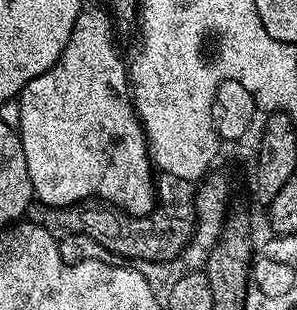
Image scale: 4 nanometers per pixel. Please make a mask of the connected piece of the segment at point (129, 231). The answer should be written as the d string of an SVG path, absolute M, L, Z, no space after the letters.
M161 173L159 177L154 182L156 204L149 214L125 214L123 210L107 204L77 204L59 208L39 208L40 210L36 208L31 211L30 218L53 232L90 236L90 240L98 240L98 244L106 248L109 255L117 254L120 257L117 259L131 260L136 264L168 264L179 259L184 247L192 239L192 231L196 229L197 187L178 176Z

